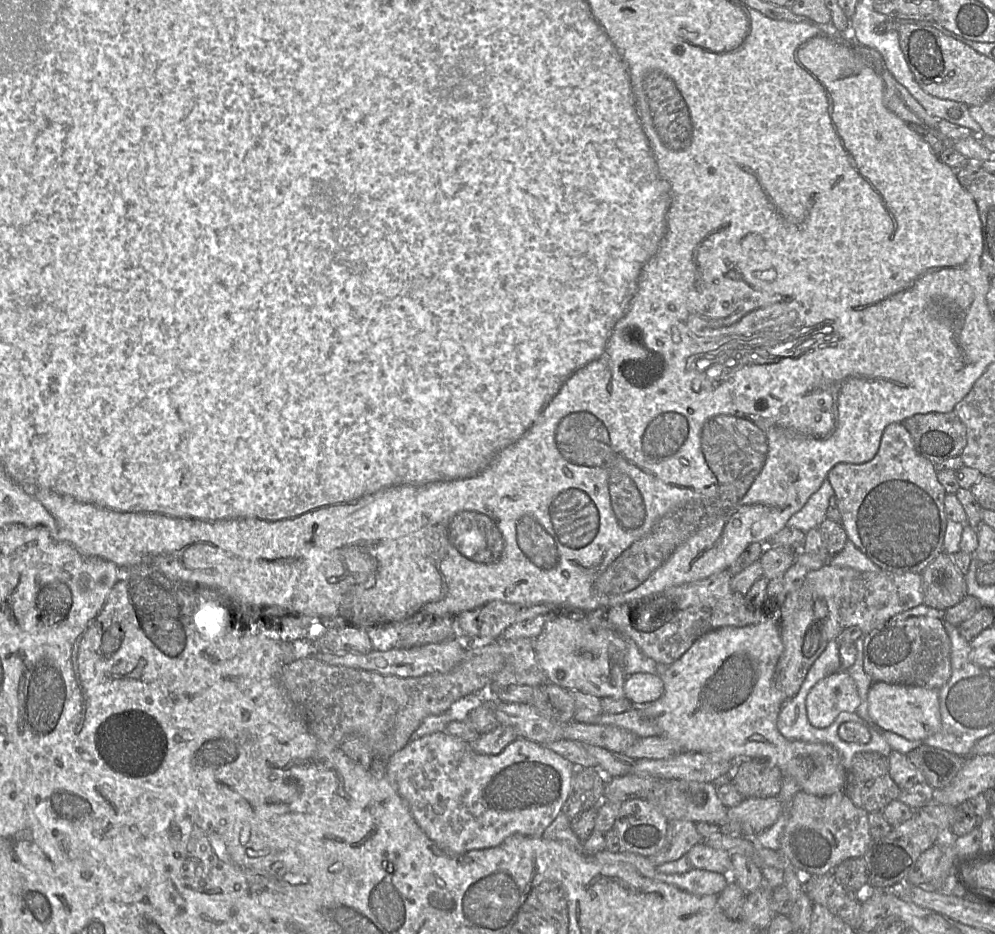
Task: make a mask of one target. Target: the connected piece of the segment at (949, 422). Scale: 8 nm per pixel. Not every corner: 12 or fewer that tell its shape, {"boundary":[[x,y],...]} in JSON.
{"boundary":[[954,412],[901,422],[932,464],[961,456],[967,429]]}

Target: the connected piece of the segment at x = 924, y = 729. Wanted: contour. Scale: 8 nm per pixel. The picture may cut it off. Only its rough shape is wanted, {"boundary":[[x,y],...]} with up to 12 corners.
{"boundary":[[874,682],[868,712],[908,740],[940,731],[939,690]]}

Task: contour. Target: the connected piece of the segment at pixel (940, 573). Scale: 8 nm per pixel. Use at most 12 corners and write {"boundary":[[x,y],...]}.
{"boundary":[[941,552],[921,572],[923,604],[947,610],[966,575]]}

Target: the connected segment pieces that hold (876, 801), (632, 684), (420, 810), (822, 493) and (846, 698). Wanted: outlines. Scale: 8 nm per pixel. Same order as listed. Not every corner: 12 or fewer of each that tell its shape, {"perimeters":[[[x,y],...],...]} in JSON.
{"perimeters":[[[860,752],[844,791],[867,812],[883,812],[901,788],[888,758]],[[656,674],[628,676],[625,697],[633,704],[658,700],[664,693]],[[438,731],[384,773],[425,834],[461,855],[542,837],[576,769],[516,739]],[[826,478],[787,526],[804,532],[827,518],[833,487]],[[846,670],[820,680],[806,699],[809,722],[827,728],[861,704]]]}

